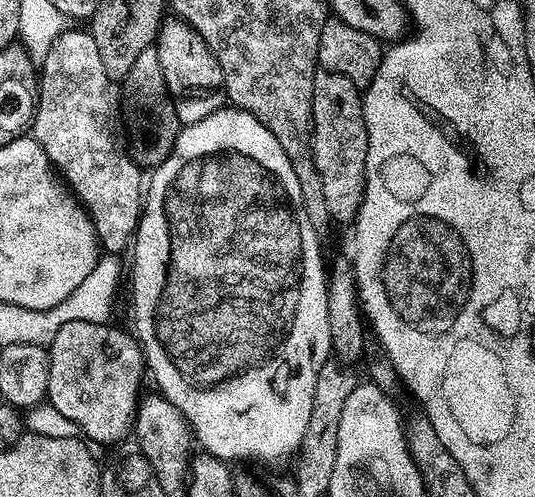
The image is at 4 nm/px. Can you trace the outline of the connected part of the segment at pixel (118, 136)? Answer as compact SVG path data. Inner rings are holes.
M88 29L66 30L51 44L51 52L39 66L39 89L37 90L37 110L33 113L33 125L31 127L31 136L47 152L49 161L53 163L58 175L67 183L70 190L77 196L78 202L85 207L89 213L89 219L93 221L93 227L97 233L97 241L100 249L105 254L120 255L121 250L128 251L131 243L134 241L137 225L141 223L141 211L143 209L143 178L141 182L142 167L133 159L132 153L127 145L127 126L123 121L123 111L121 109L121 86L111 77L107 76L107 71L103 69L103 59L99 56L99 47L95 45L95 40Z

